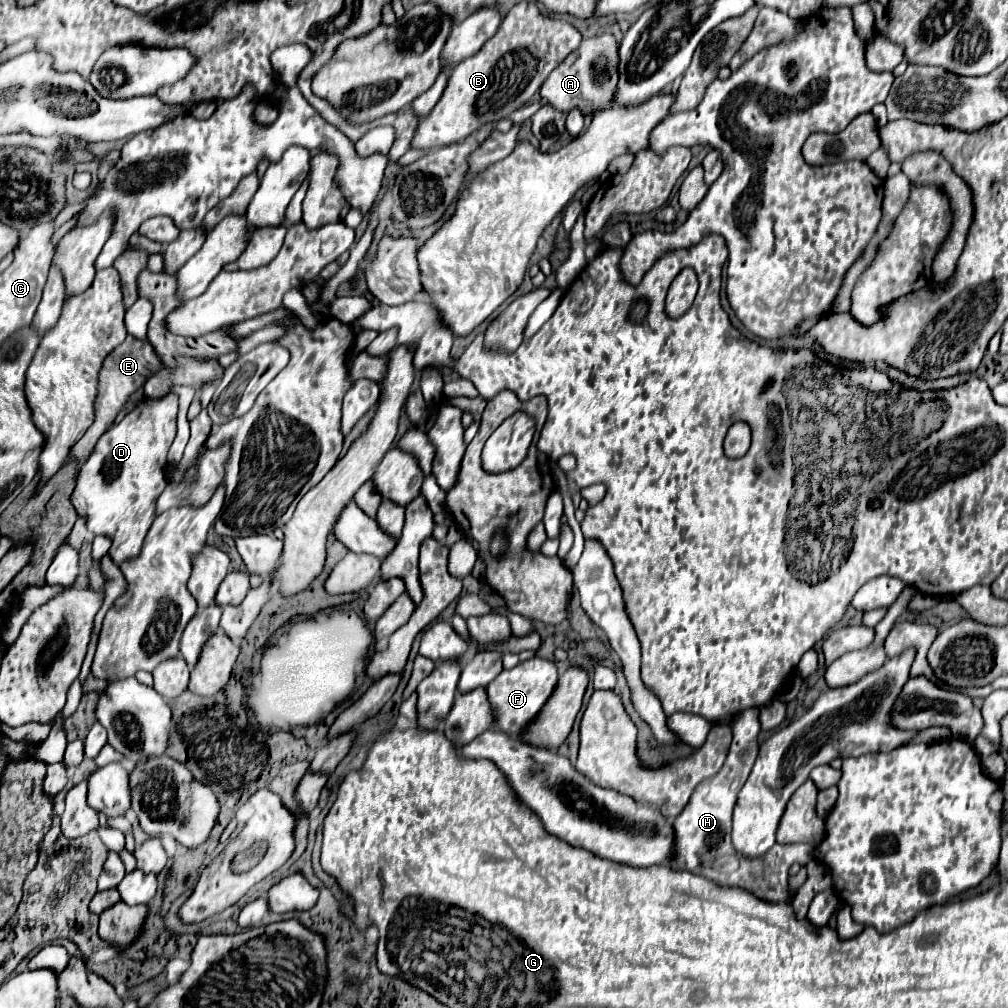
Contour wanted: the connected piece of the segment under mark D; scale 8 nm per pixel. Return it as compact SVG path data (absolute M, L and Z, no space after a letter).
M167 394L163 398L147 398L145 396L141 402L137 402L137 406L119 424L113 424L97 440L89 460L81 466L81 470L77 474L75 490L71 494L71 504L77 510L77 514L81 518L85 518L87 528L93 534L103 534L113 540L109 554L117 566L123 560L139 554L143 538L155 520L155 502L157 502L159 494L163 492L163 488L167 486L163 470L167 464L169 446L177 434L177 410L179 410L177 394Z

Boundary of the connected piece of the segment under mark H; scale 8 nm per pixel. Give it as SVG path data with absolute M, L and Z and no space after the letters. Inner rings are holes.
M753 708L749 712L741 712L741 716L731 724L733 730L733 744L729 750L729 756L719 770L717 776L711 780L703 780L697 790L693 792L689 804L685 810L675 818L673 830L675 830L675 854L671 856L669 864L677 870L689 870L693 874L705 876L721 886L737 886L745 888L747 892L755 894L757 898L769 900L769 902L791 902L797 910L799 918L807 916L809 904L815 894L823 890L833 888L833 878L827 866L823 866L817 860L809 860L807 864L807 880L805 884L791 894L789 890L789 868L799 862L799 844L777 844L765 858L745 858L741 856L731 842L731 816L737 802L737 794L743 788L755 756L757 756L757 734L761 730L759 724L759 708Z

